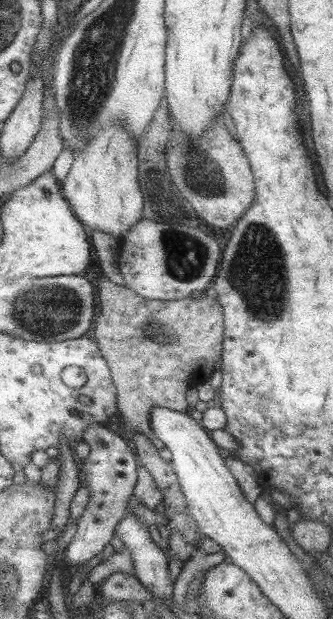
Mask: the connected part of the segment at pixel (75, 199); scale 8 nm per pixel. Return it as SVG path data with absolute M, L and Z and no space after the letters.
M122 123L106 125L90 139L88 147L78 151L74 168L62 186L76 215L90 231L102 230L124 242L132 227L146 219L147 200L141 185L138 141Z

